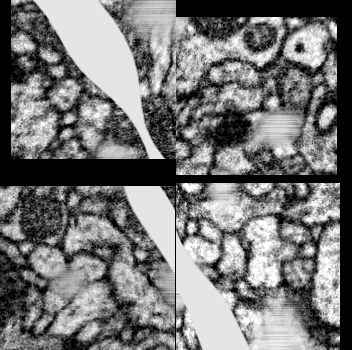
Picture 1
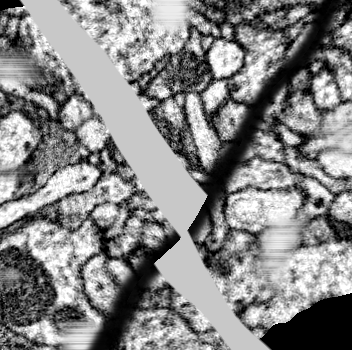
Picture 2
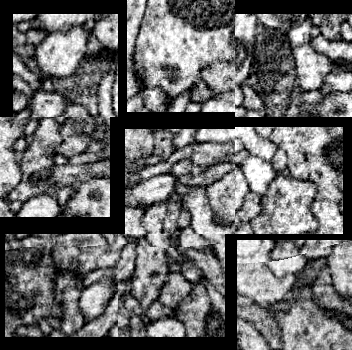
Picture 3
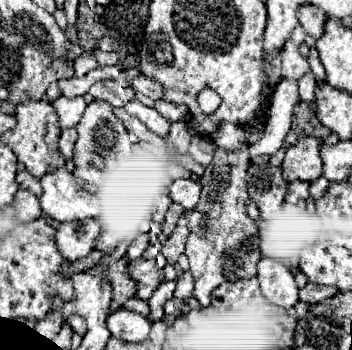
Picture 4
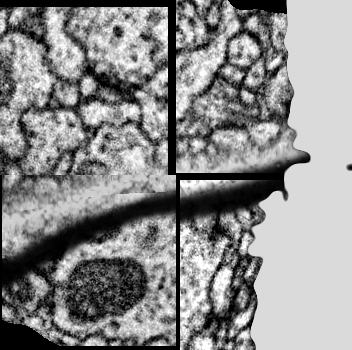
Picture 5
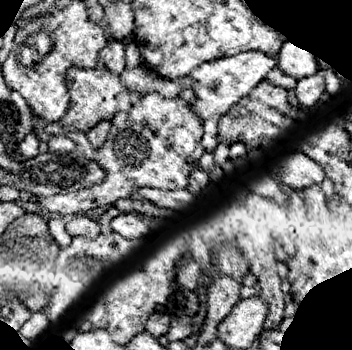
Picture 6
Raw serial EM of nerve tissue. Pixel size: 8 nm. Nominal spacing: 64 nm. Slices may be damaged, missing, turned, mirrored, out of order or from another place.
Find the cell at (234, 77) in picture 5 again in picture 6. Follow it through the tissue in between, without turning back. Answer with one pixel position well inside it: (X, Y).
(278, 78)

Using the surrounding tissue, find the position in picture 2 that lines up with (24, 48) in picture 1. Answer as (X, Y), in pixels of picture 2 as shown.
(22, 91)

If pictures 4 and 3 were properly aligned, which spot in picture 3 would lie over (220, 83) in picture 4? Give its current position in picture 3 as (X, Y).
(170, 55)

